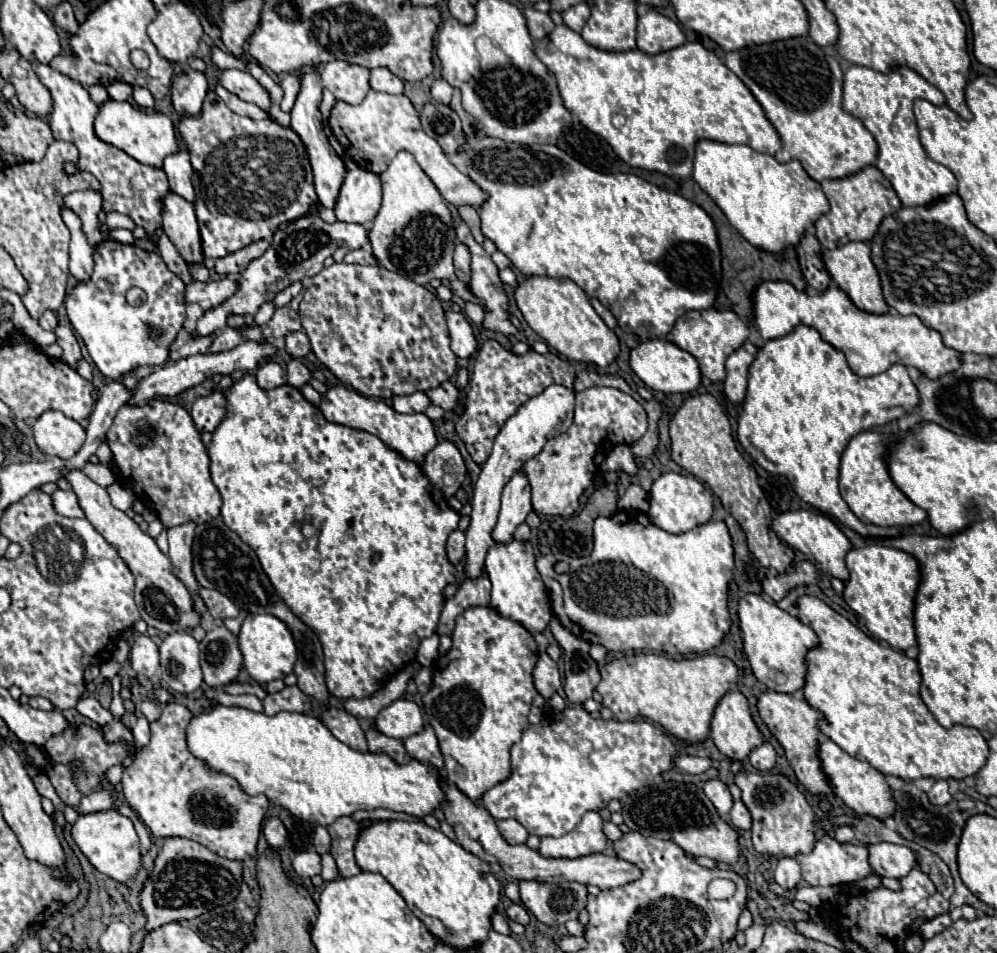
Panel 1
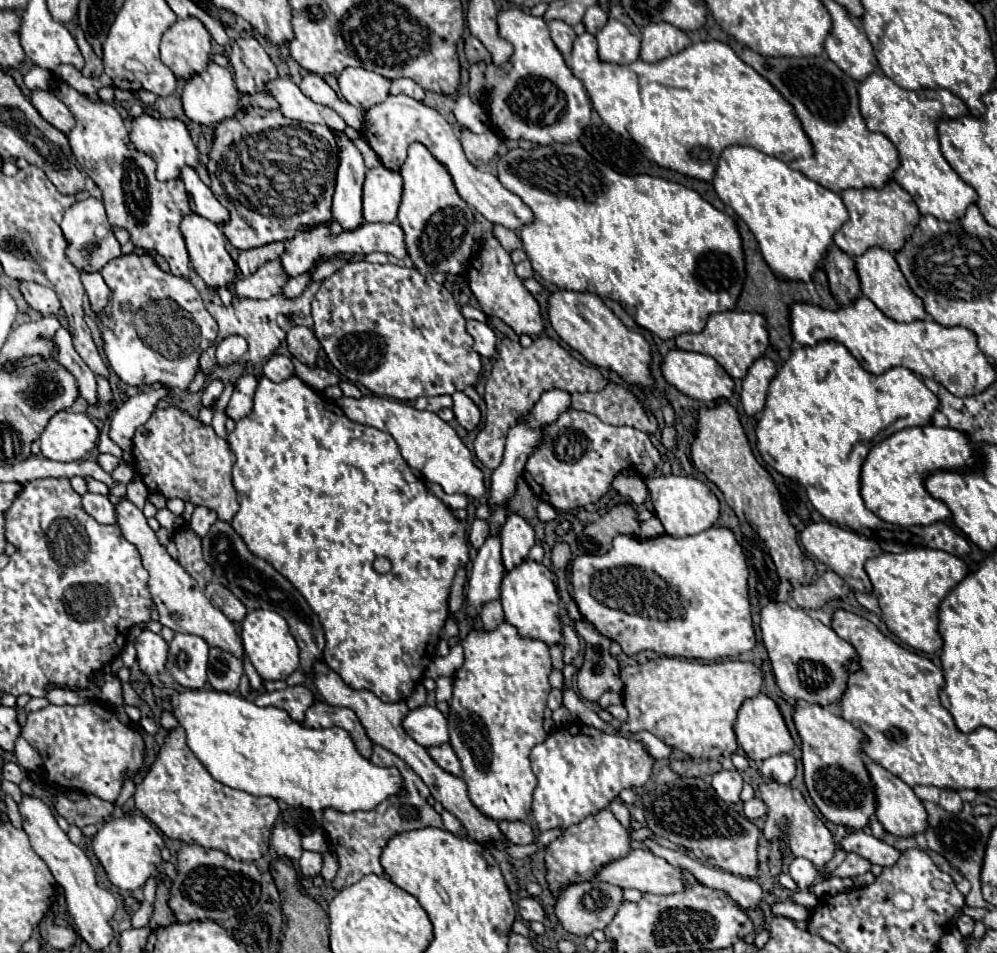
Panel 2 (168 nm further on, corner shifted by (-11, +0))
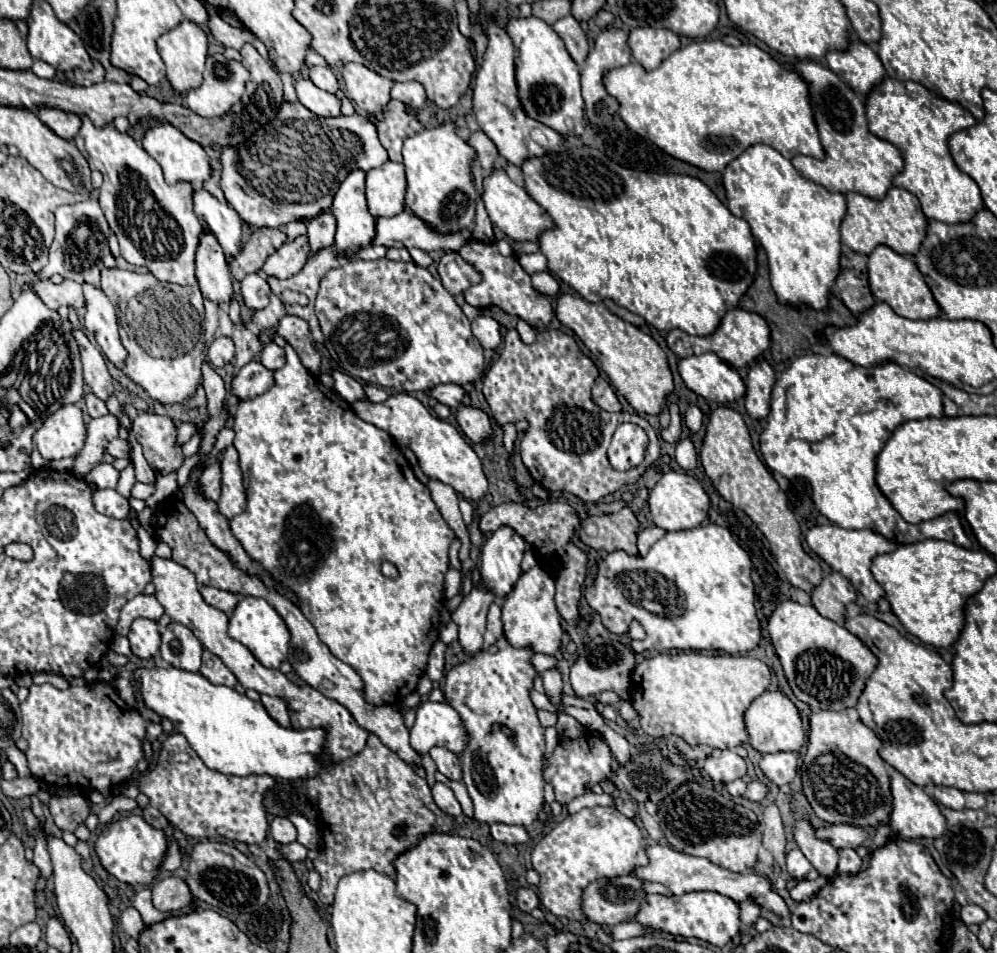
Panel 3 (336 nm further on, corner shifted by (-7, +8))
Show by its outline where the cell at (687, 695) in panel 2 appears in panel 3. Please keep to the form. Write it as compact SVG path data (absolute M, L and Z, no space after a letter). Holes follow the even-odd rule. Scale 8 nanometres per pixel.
M677 652L677 654L659 654L649 660L643 660L635 666L631 674L631 702L637 710L641 728L655 738L665 738L669 734L681 736L689 746L707 744L711 748L729 750L747 742L743 712L753 698L763 694L771 682L769 668L749 656L731 656L731 654L701 654L701 652Z

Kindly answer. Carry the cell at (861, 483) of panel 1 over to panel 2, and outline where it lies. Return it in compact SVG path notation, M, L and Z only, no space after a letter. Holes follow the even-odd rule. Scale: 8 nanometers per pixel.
M915 426L903 428L873 446L861 472L861 494L871 512L891 524L917 526L935 524L951 518L951 510L945 502L933 498L925 488L925 478L931 474L931 466L943 466L943 470L969 472L981 464L977 442L969 434L955 428Z

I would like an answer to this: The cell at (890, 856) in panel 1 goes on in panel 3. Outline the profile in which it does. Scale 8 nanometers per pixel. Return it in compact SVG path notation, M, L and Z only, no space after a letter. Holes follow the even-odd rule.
M851 824L817 828L817 836L821 840L831 842L837 850L841 850L841 848L853 848L855 850L859 846L867 846L867 840L869 840L867 830L863 830L859 826L851 826Z

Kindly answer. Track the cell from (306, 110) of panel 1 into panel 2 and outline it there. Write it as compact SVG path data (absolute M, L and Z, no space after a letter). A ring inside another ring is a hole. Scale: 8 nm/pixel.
M341 134L341 164L337 170L337 186L333 196L333 218L343 230L357 230L363 224L361 194L365 180L365 164L361 152Z

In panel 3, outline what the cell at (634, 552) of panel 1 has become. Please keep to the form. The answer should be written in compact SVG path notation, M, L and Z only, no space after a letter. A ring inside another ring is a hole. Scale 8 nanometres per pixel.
M707 524L707 526L697 526L691 530L679 530L679 532L667 532L661 540L657 540L651 550L647 552L647 556L629 556L623 550L615 550L615 552L605 552L601 556L601 560L597 560L597 574L593 584L589 584L583 592L583 596L587 598L589 606L601 616L603 626L613 632L613 634L623 634L627 630L627 626L631 624L631 620L639 620L647 632L647 638L641 642L631 642L631 650L633 652L643 652L649 648L655 648L659 652L665 650L719 650L719 652L727 652L727 654L745 654L747 650L753 650L759 642L761 642L761 628L759 628L759 620L757 620L757 612L755 612L755 592L753 592L753 582L751 582L751 560L747 556L745 550L741 550L741 546L733 540L731 532L727 528L721 528L717 524Z

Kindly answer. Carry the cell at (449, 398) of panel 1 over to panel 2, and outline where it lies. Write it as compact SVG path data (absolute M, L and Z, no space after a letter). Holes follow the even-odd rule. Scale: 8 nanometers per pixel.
M455 392L453 394L453 412L455 412L457 422L467 432L475 432L477 426L481 424L481 412L479 412L479 408L463 392Z

